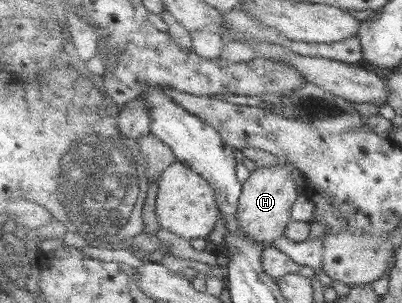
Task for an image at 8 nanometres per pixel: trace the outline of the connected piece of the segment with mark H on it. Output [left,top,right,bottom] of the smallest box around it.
[239,163,299,247]

